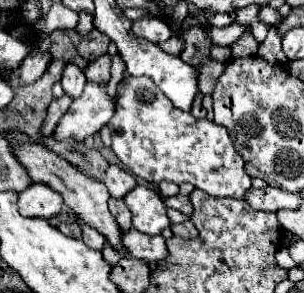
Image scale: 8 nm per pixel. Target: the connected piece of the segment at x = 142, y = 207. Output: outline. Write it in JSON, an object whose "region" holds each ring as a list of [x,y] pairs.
{"region":[[[138,184],[122,200],[132,212],[132,226],[138,232],[156,236],[170,226],[170,220],[166,216],[166,206],[158,196],[158,192],[154,192],[152,188]]]}

